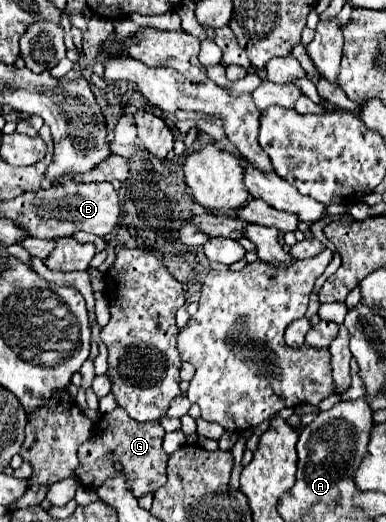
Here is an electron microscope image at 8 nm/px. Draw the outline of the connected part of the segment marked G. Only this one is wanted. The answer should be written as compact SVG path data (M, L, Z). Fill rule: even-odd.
M114 408L104 414L92 428L90 438L80 446L78 458L80 466L76 470L76 478L86 488L96 488L104 478L110 476L112 462L120 462L124 466L124 476L130 482L132 494L138 498L146 494L154 494L166 482L166 460L168 454L162 450L164 428L160 422L136 422L122 408Z

